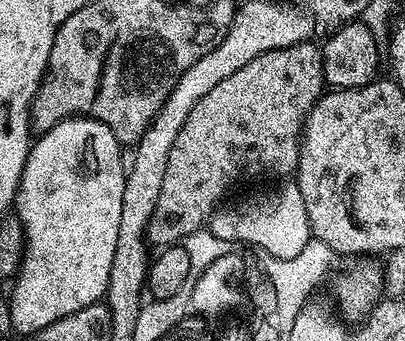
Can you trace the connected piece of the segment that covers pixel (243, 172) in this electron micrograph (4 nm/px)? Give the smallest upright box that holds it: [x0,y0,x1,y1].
[147,41,326,247]

